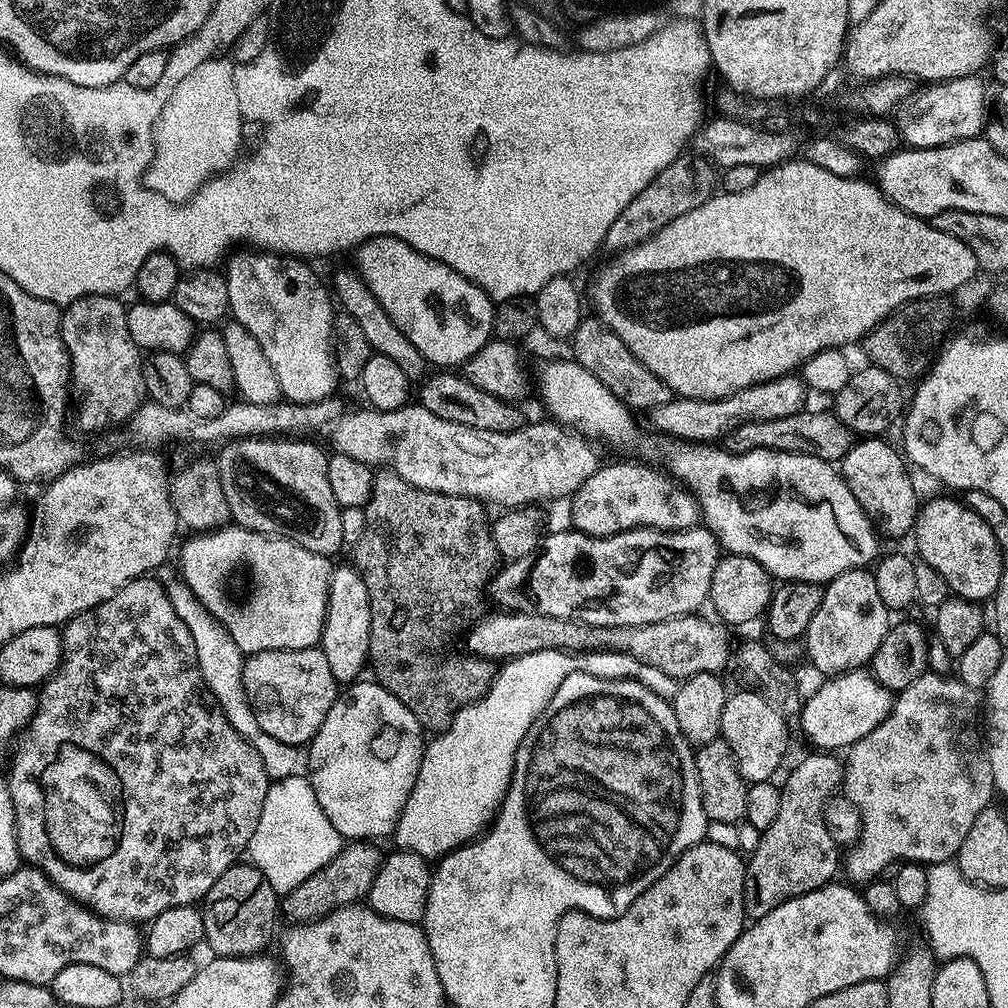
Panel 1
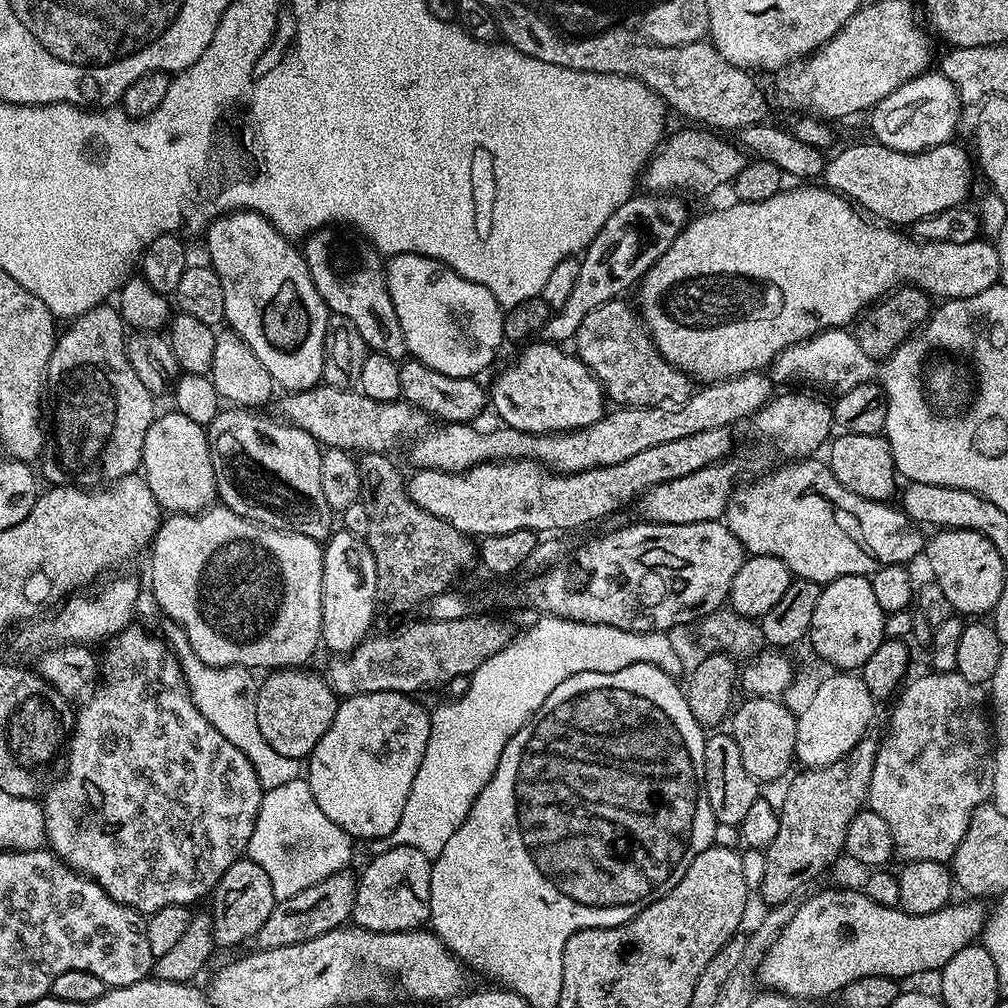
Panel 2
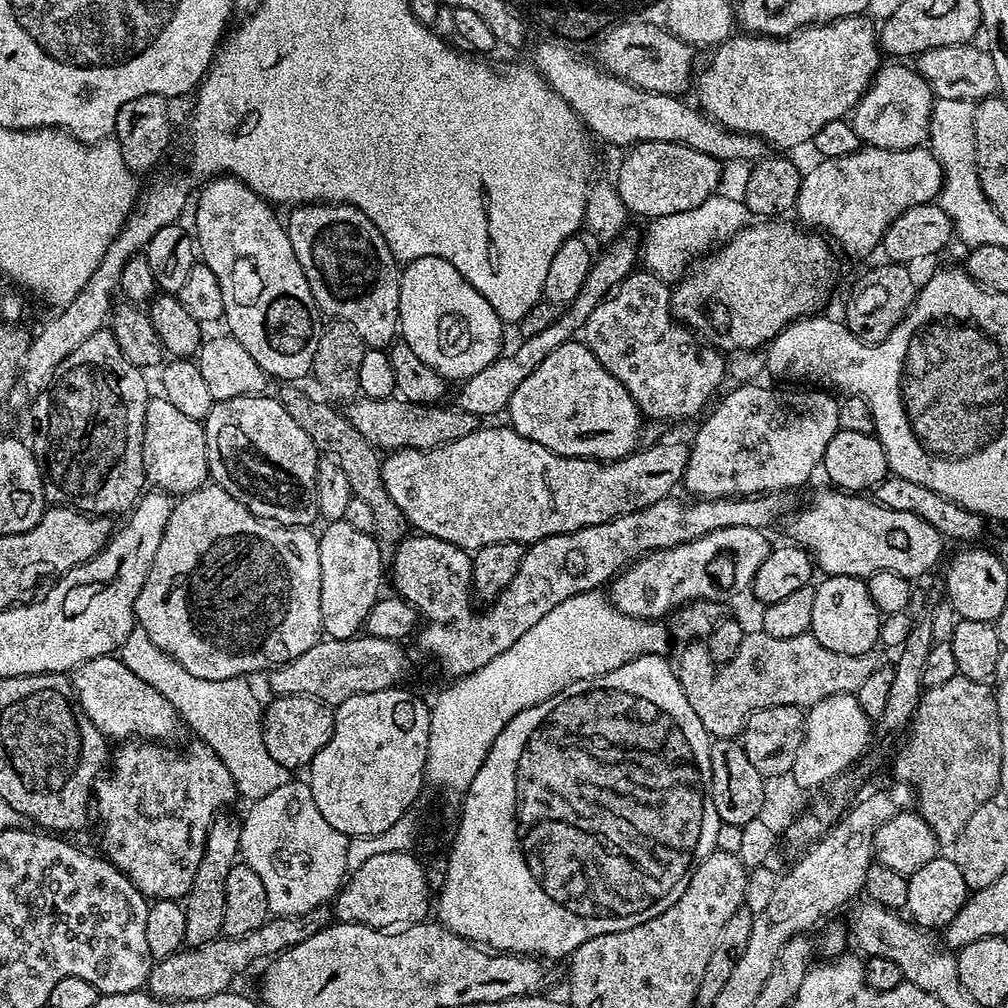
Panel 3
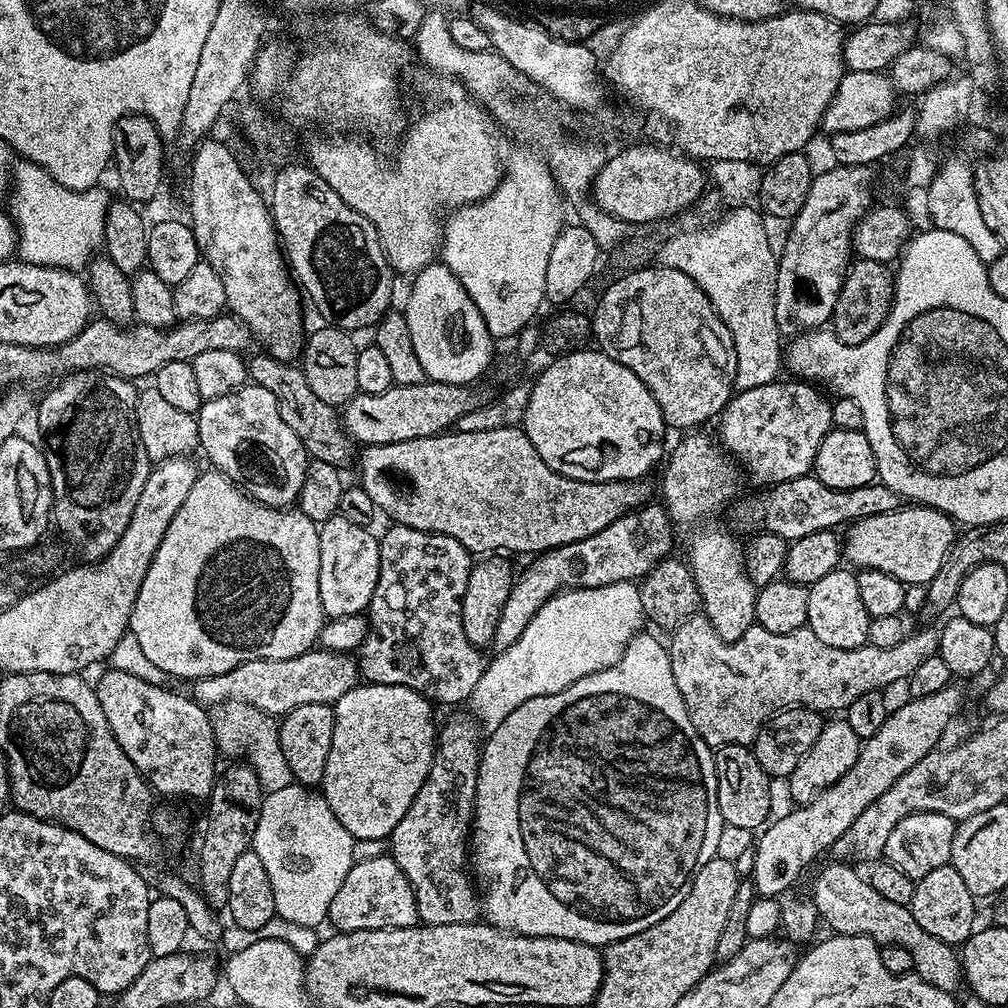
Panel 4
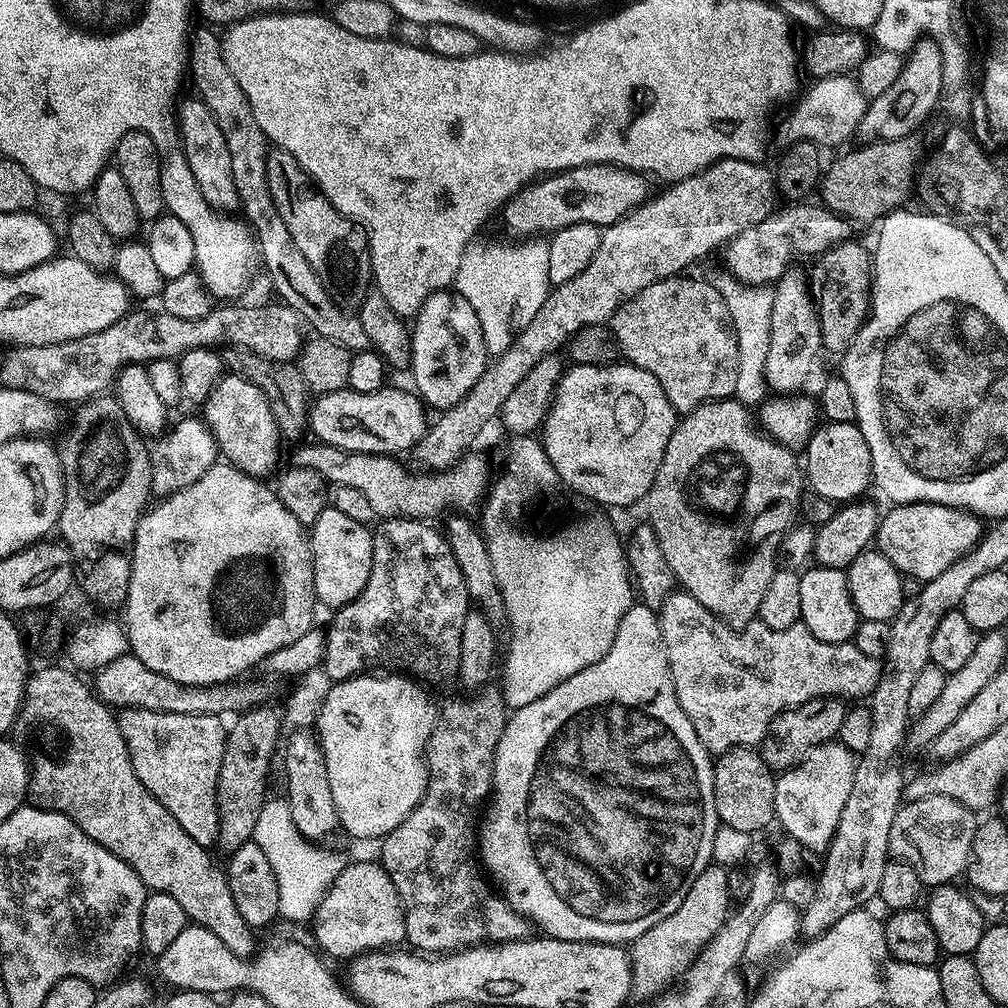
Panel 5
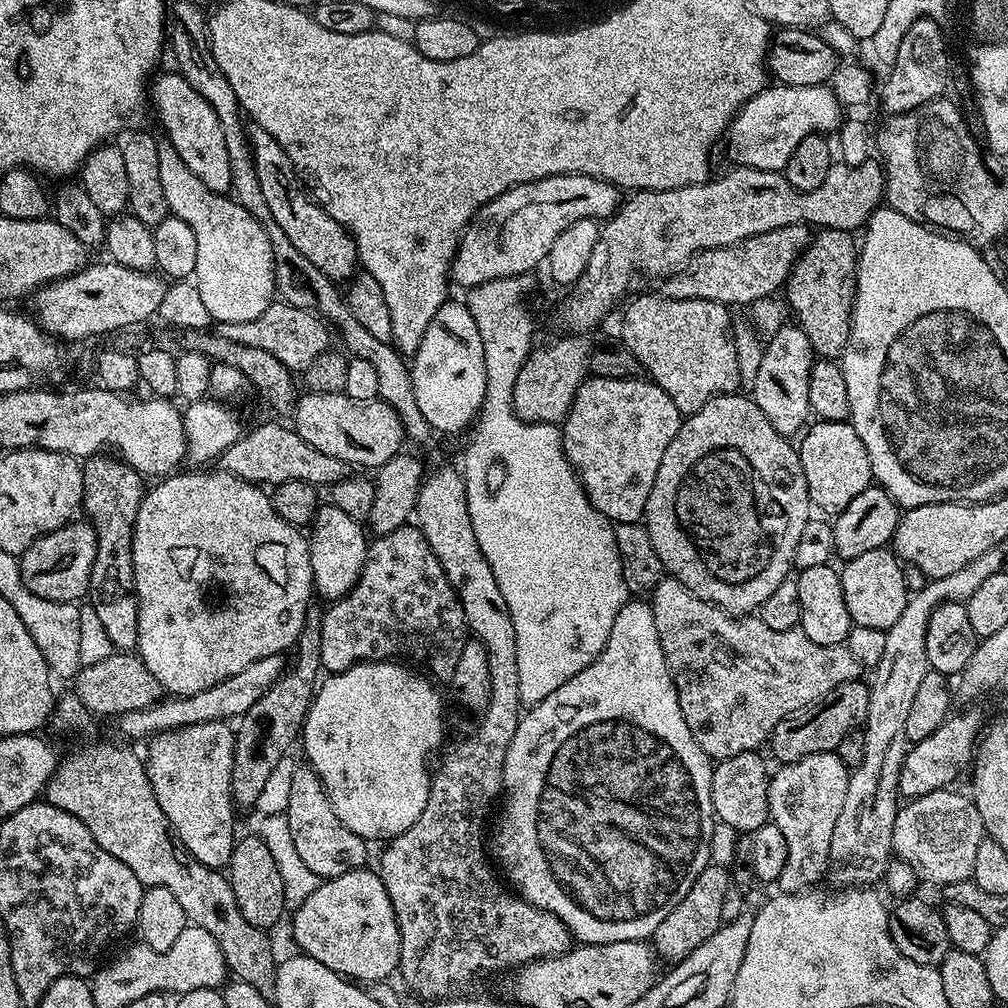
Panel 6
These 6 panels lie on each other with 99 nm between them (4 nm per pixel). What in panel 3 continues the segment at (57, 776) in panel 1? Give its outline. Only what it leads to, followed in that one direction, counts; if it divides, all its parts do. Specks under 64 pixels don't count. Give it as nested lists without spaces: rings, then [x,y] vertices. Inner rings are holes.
[[[203,740],[193,741],[181,752],[160,742],[121,743],[124,745],[117,752],[115,749],[110,760],[112,773],[94,788],[94,808],[100,811],[99,851],[119,872],[126,874],[149,901],[180,900],[188,895],[194,874],[198,874],[198,862],[202,862],[212,823],[238,796],[235,780],[222,758]]]

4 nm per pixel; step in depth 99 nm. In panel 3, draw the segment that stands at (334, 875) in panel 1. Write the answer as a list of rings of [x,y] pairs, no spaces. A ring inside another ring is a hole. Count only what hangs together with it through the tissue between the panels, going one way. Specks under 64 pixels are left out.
[[[321,906],[305,916],[272,916],[263,926],[245,936],[224,936],[206,942],[197,948],[185,947],[165,960],[155,961],[148,975],[147,991],[157,1000],[189,1000],[190,998],[210,998],[219,992],[229,991],[239,972],[244,972],[255,960],[263,956],[275,958],[287,948],[293,948],[298,942],[310,938],[329,923],[330,912]]]

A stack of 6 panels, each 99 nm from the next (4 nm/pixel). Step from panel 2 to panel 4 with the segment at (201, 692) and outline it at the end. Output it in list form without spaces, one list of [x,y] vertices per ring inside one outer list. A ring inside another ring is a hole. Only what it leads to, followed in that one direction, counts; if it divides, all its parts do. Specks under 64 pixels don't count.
[[[217,704],[211,709],[210,719],[217,749],[223,755],[225,752],[232,756],[228,758],[243,758],[255,773],[265,795],[293,783],[292,771],[280,749],[280,729],[265,712],[259,712],[249,704]]]

